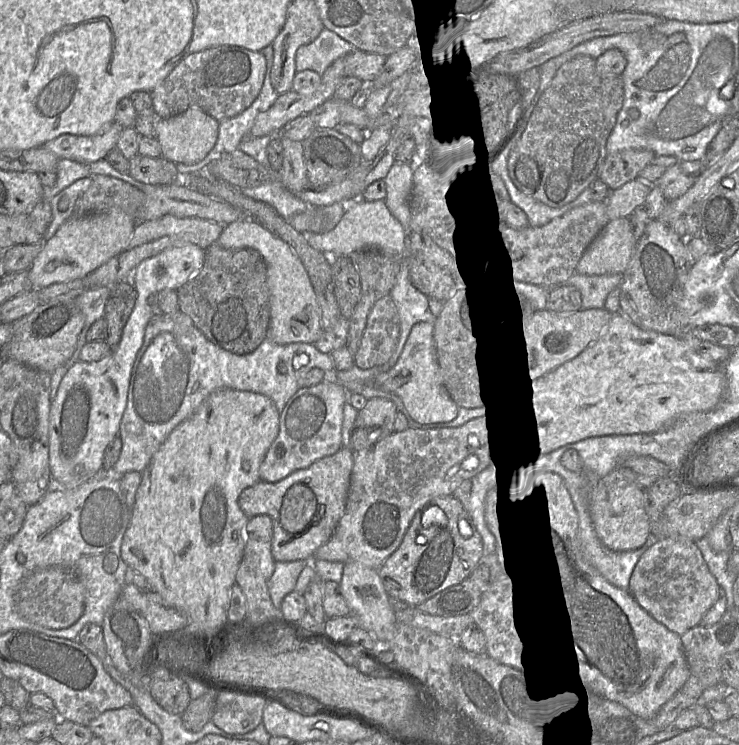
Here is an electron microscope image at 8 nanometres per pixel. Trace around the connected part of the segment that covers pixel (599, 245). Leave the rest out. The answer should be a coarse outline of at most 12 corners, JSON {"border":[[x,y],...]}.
{"border":[[628,218],[610,221],[576,272],[623,274],[637,240]]}

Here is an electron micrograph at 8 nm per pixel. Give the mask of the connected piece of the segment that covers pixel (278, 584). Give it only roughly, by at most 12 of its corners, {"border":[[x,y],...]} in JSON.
{"border":[[312,559],[275,561],[267,587],[278,612]]}

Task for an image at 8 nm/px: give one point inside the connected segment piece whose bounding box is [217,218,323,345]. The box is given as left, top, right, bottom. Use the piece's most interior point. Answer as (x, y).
(295, 316)

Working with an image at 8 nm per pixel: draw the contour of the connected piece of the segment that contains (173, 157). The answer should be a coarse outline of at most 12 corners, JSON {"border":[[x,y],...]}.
{"border":[[191,106],[157,125],[162,157],[195,164],[219,121]]}

